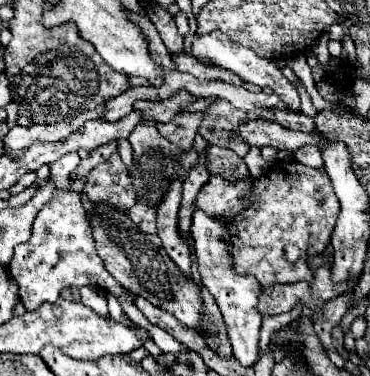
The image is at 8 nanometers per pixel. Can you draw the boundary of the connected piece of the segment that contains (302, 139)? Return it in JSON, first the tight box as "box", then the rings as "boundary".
{"box":[234,119,318,151],"boundary":[[[264,119],[242,121],[234,135],[242,137],[246,143],[250,143],[250,147],[270,145],[274,149],[286,149],[286,151],[294,151],[302,145],[316,145],[318,143],[318,139],[312,133],[290,131],[286,127],[280,127],[274,121],[264,121]]]}

